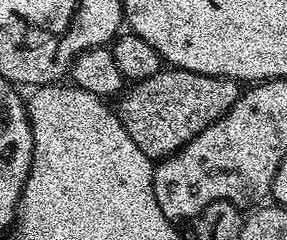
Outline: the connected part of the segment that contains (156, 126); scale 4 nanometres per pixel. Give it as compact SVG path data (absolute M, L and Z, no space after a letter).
M169 66L154 73L154 77L133 82L119 96L120 104L115 104L114 110L134 145L138 145L148 159L159 161L186 146L198 133L202 133L202 129L218 121L218 117L225 115L241 94L242 87L237 80Z

